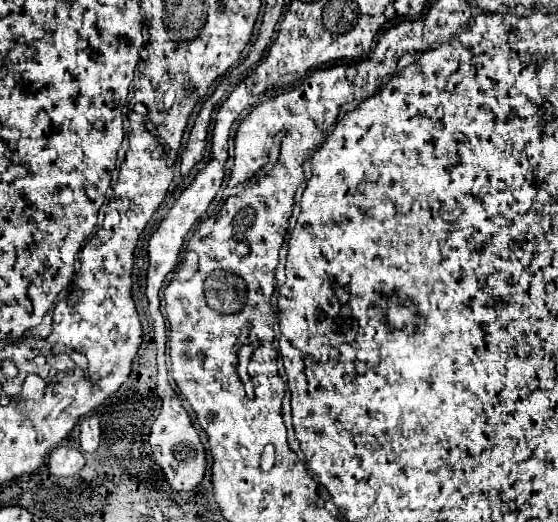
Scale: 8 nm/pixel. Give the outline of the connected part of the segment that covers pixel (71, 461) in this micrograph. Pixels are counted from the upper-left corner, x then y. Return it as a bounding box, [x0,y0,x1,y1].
[49,446,85,476]

